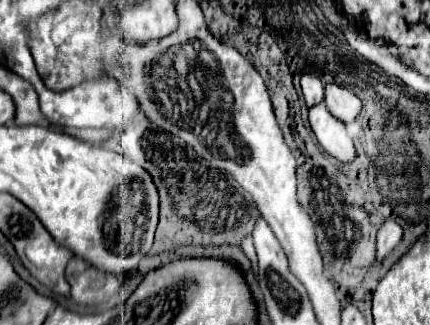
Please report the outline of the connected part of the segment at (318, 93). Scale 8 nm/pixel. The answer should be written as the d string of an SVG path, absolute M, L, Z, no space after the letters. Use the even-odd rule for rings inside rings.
M312 71L300 75L300 85L302 85L304 101L308 107L312 107L324 99L324 83Z

